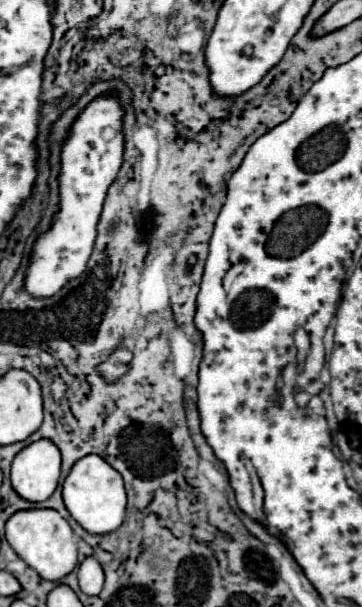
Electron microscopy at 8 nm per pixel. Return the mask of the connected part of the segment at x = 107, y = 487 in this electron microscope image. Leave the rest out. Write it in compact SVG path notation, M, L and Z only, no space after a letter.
M90 454L74 464L70 470L66 482L64 482L64 504L70 512L70 516L90 534L108 534L124 522L124 510L126 510L126 490L122 476L100 456Z

